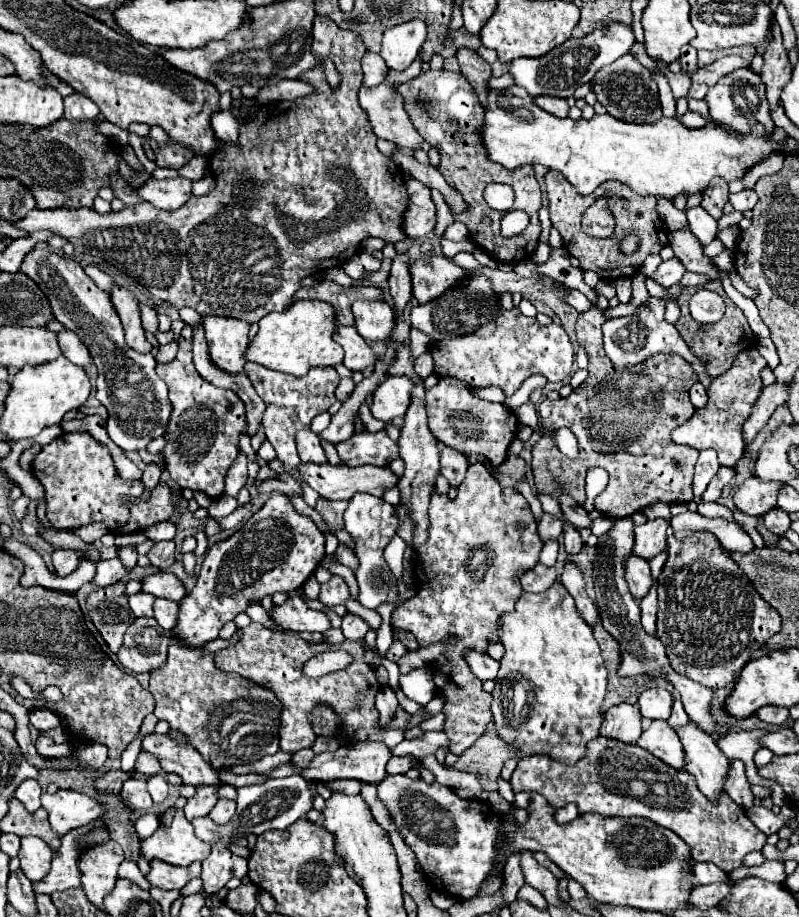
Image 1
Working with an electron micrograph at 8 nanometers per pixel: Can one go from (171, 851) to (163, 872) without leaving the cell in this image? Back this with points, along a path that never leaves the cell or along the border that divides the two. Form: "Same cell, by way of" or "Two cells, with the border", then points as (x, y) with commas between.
Two cells, with the border (149, 862), (160, 859), (160, 862), (181, 867), (189, 867), (195, 861), (202, 862)

